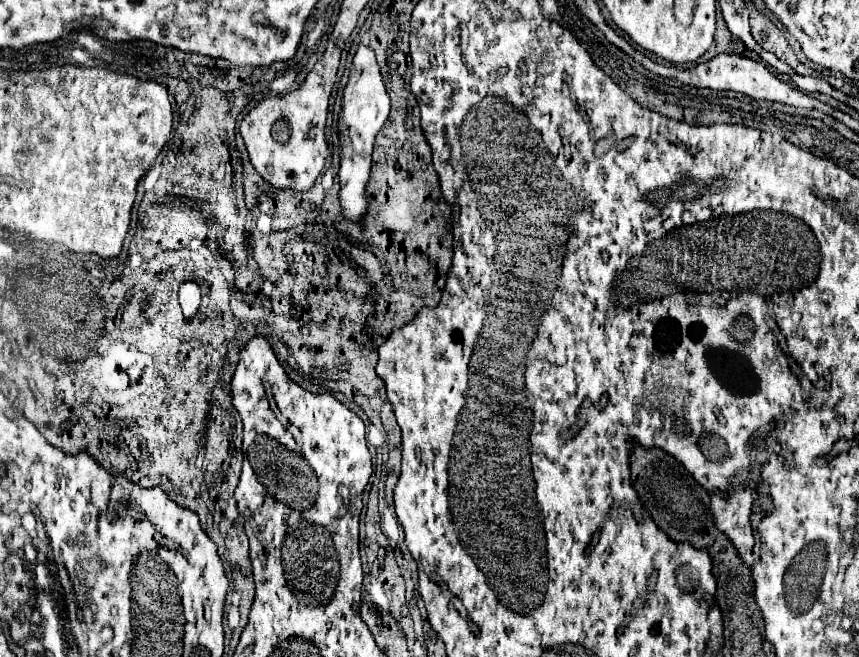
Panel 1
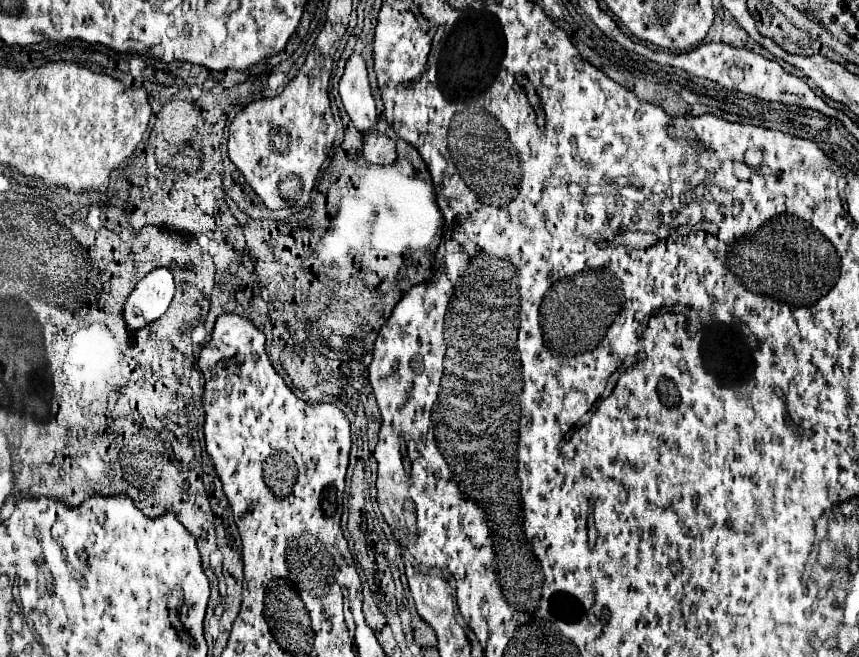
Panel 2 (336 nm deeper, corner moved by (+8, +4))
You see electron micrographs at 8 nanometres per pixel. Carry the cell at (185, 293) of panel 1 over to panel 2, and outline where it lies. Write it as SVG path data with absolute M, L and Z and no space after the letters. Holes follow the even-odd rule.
M166 267L154 269L150 275L138 281L136 289L130 293L124 307L126 325L132 327L132 331L136 331L160 319L170 307L174 291L176 285L172 273Z

